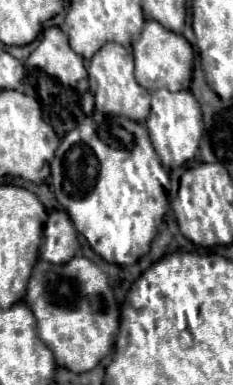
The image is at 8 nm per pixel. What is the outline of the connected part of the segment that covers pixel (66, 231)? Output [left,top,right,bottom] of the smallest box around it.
[40,211,80,265]

